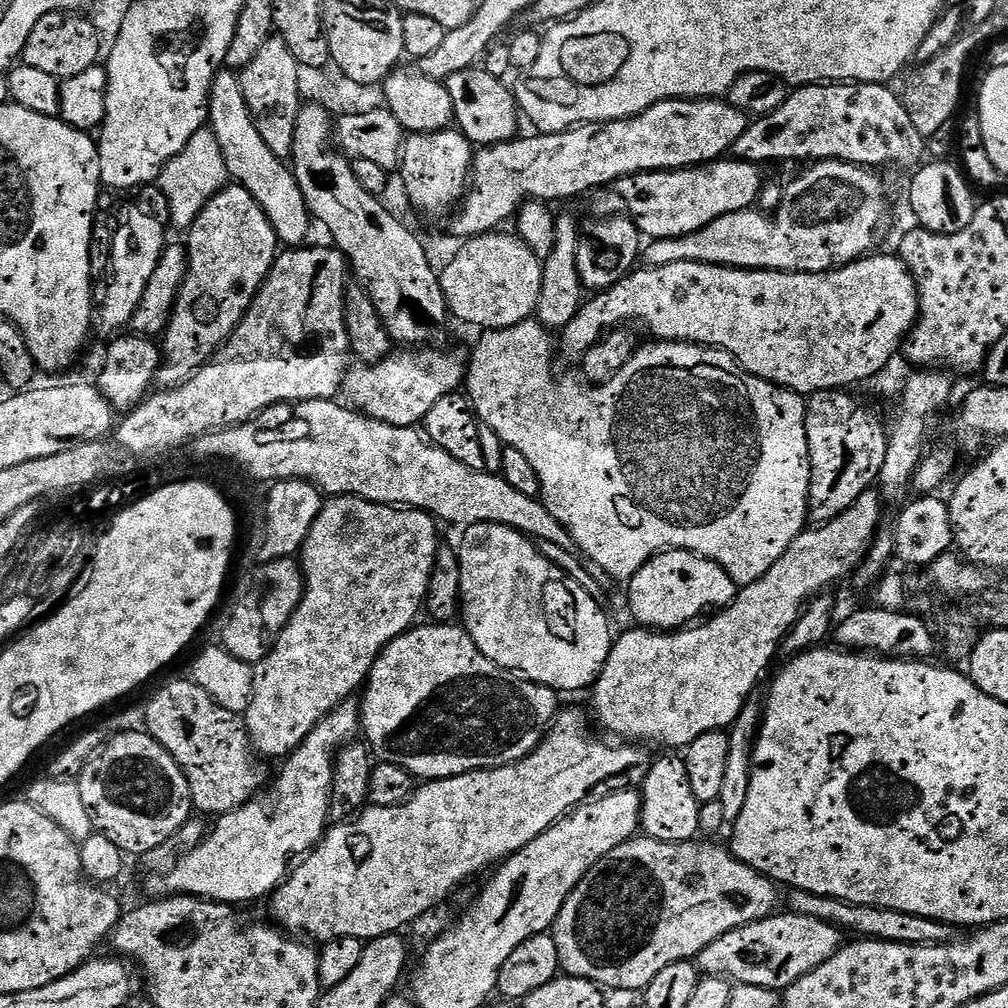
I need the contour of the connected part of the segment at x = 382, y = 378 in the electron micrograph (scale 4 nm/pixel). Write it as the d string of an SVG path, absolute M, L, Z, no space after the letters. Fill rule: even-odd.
M396 350L377 364L360 362L349 367L342 392L352 399L351 407L369 420L410 428L419 425L424 416L430 414L430 406L434 406L434 402L457 391L465 380L466 360L456 352L439 356L436 350Z

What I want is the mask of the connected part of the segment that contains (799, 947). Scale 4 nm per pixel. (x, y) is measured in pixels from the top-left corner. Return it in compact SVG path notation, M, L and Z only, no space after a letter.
M785 911L785 916L773 914L764 920L755 920L753 924L742 926L738 930L730 930L730 934L722 934L706 950L702 950L694 958L694 963L705 976L723 976L725 980L733 981L737 984L749 984L750 986L766 986L770 990L783 993L784 989L790 987L798 978L810 974L822 962L826 962L845 943L846 936L835 924L810 918L809 916L799 916L797 912Z

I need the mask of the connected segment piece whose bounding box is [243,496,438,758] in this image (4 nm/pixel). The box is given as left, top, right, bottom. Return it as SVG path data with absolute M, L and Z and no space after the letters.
M333 496L325 503L324 509L318 514L318 518L314 522L314 526L310 526L310 534L302 549L302 557L304 556L304 560L302 559L304 570L304 597L302 602L290 618L290 622L277 636L275 644L268 649L268 652L260 659L259 664L255 665L252 673L252 701L248 703L248 711L243 713L243 718L253 749L261 757L280 756L279 758L287 758L291 756L292 751L320 725L321 720L329 712L343 704L353 695L352 691L356 687L357 691L367 681L370 670L382 654L384 647L417 623L416 615L422 612L425 607L430 578L436 565L438 551L436 527L438 527L437 521L426 512L409 510L399 506L375 504L369 500L359 500L356 496Z

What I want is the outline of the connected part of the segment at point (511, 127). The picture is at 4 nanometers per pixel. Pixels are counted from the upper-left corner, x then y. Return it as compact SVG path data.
M487 67L467 68L454 74L446 81L450 90L450 100L454 102L455 127L464 133L464 137L474 146L504 144L517 139L522 124L520 105L516 103L516 94L511 87L504 85L501 77L490 74Z

